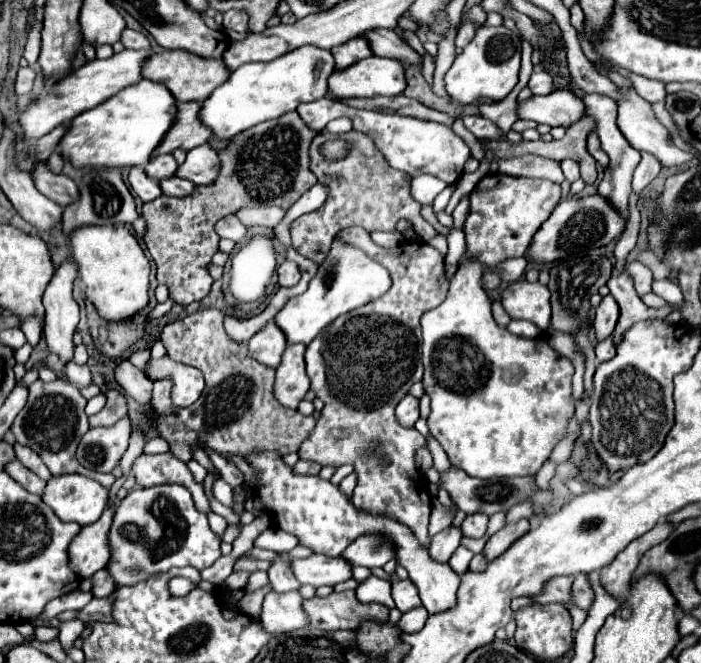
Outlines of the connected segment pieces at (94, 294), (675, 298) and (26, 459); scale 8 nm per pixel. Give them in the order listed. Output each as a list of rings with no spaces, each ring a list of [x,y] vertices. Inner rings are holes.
[[[84,225],[68,235],[78,275],[86,283],[86,299],[94,303],[104,319],[130,317],[148,305],[150,263],[140,243],[124,225]]]
[[[668,279],[654,281],[654,283],[652,283],[652,291],[654,291],[656,295],[660,295],[662,299],[666,299],[668,303],[672,303],[672,305],[678,305],[678,303],[682,301],[682,291],[680,291],[680,287],[678,287],[676,283],[668,281]]]
[[[14,445],[14,451],[16,451],[16,457],[30,469],[30,471],[34,471],[40,479],[44,479],[44,481],[48,481],[50,479],[50,471],[48,471],[48,467],[44,465],[44,461],[30,449],[30,447],[24,447],[24,445]]]

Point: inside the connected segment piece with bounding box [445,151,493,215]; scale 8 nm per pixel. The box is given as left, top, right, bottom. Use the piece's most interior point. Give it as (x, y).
(465, 185)

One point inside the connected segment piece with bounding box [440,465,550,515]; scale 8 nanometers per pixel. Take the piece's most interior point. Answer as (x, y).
(471, 495)

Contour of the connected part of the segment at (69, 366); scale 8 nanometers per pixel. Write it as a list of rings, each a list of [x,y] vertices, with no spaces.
[[[68,361],[64,367],[64,375],[68,377],[70,383],[74,383],[76,387],[86,387],[90,385],[90,369],[86,365],[78,365],[74,361]]]

